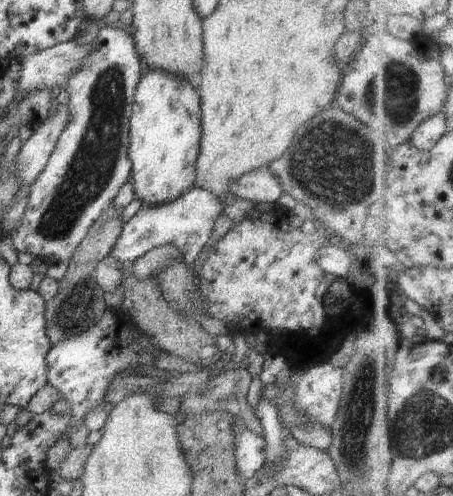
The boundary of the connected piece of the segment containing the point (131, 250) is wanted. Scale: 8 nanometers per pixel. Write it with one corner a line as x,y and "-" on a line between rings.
191,187
174,201
160,205
145,205
122,226
119,240
114,244
109,255
120,263
131,263
136,258
142,257
152,248
161,245
174,244
182,252
182,260
187,265
192,265
200,255
206,242
211,238
215,221
224,219
225,204
218,196
203,190
201,187

